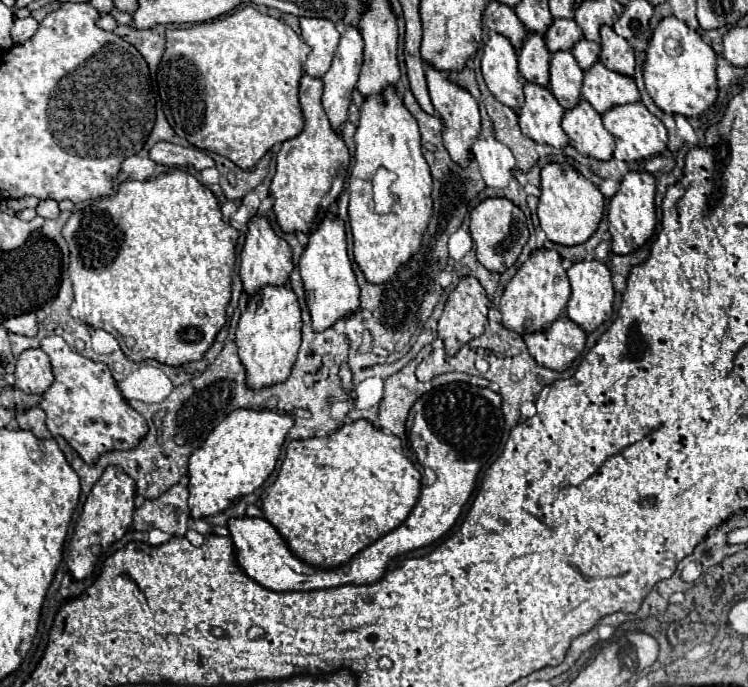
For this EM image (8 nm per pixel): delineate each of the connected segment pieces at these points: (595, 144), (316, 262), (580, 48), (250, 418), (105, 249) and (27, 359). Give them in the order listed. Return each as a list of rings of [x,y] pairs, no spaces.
[[[579,99],[573,109],[565,111],[563,131],[569,135],[569,143],[581,155],[595,159],[609,159],[613,155],[613,135],[603,127],[601,115],[585,99]]]
[[[337,215],[323,217],[315,231],[309,233],[309,243],[299,261],[301,279],[305,283],[305,297],[307,307],[311,311],[313,329],[325,331],[331,327],[339,317],[347,317],[359,307],[359,285],[355,281],[353,265],[347,253],[347,235],[345,235],[345,221]]]
[[[581,39],[573,49],[573,57],[577,59],[577,63],[581,65],[581,69],[589,69],[597,59],[599,59],[599,43],[589,41],[589,39]]]
[[[235,409],[229,413],[209,437],[193,451],[189,459],[189,511],[193,519],[203,519],[227,509],[233,501],[253,493],[273,473],[281,455],[281,447],[293,417],[275,411]]]
[[[169,169],[169,171],[165,171],[165,173],[161,173],[153,179],[147,179],[147,181],[127,179],[119,185],[115,195],[95,199],[87,207],[73,211],[69,221],[63,227],[63,237],[65,237],[69,251],[71,251],[69,273],[71,273],[71,281],[73,281],[73,289],[75,289],[75,301],[71,305],[71,317],[81,319],[83,323],[87,323],[93,329],[103,329],[103,331],[115,335],[115,339],[121,345],[121,351],[131,361],[139,363],[139,361],[145,361],[145,359],[155,359],[163,365],[175,367],[175,365],[183,365],[187,361],[201,359],[205,355],[205,351],[213,345],[215,335],[225,325],[225,309],[231,301],[231,273],[233,273],[233,265],[235,265],[235,243],[237,243],[239,233],[227,221],[223,221],[219,201],[211,193],[211,189],[205,187],[203,183],[199,183],[193,175],[189,175],[181,169]]]
[[[27,349],[17,357],[15,385],[23,393],[45,393],[53,383],[49,357],[41,349]]]

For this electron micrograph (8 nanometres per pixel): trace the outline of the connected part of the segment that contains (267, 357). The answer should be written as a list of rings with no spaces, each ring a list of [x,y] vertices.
[[[265,285],[253,297],[241,313],[237,325],[239,359],[247,369],[247,383],[253,389],[281,383],[289,377],[301,345],[301,305],[293,289]]]

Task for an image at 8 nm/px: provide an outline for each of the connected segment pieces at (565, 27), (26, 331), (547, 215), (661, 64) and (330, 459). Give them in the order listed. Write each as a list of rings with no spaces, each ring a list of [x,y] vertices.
[[[555,19],[545,31],[545,45],[551,53],[569,51],[581,37],[583,33],[573,19]]]
[[[23,313],[17,317],[9,317],[7,321],[3,321],[5,329],[17,335],[25,335],[25,337],[35,337],[37,335],[37,319],[35,313]]]
[[[569,161],[565,163],[547,163],[541,169],[541,197],[539,197],[539,223],[547,239],[561,245],[585,243],[595,231],[603,217],[605,197],[601,191],[583,177]]]
[[[675,15],[663,17],[655,27],[647,57],[643,63],[643,79],[649,95],[665,113],[681,113],[685,117],[699,117],[717,99],[717,77],[715,77],[717,53],[703,37],[687,27],[685,21]]]
[[[359,419],[325,437],[289,441],[277,481],[265,491],[263,517],[281,533],[293,555],[317,569],[335,569],[349,563],[361,549],[397,529],[415,507],[421,491],[421,473],[405,457],[393,433],[375,429]]]

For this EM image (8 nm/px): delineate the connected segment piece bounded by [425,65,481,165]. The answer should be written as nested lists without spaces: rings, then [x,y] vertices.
[[[427,65],[425,75],[427,75],[427,85],[429,85],[429,95],[431,95],[433,107],[445,125],[443,143],[445,143],[453,161],[457,161],[459,165],[467,165],[467,155],[469,155],[471,145],[473,145],[475,137],[479,135],[479,127],[481,127],[477,101],[473,99],[473,95],[467,89],[461,89],[461,85],[449,81],[447,75],[443,71],[435,69],[433,65]]]

